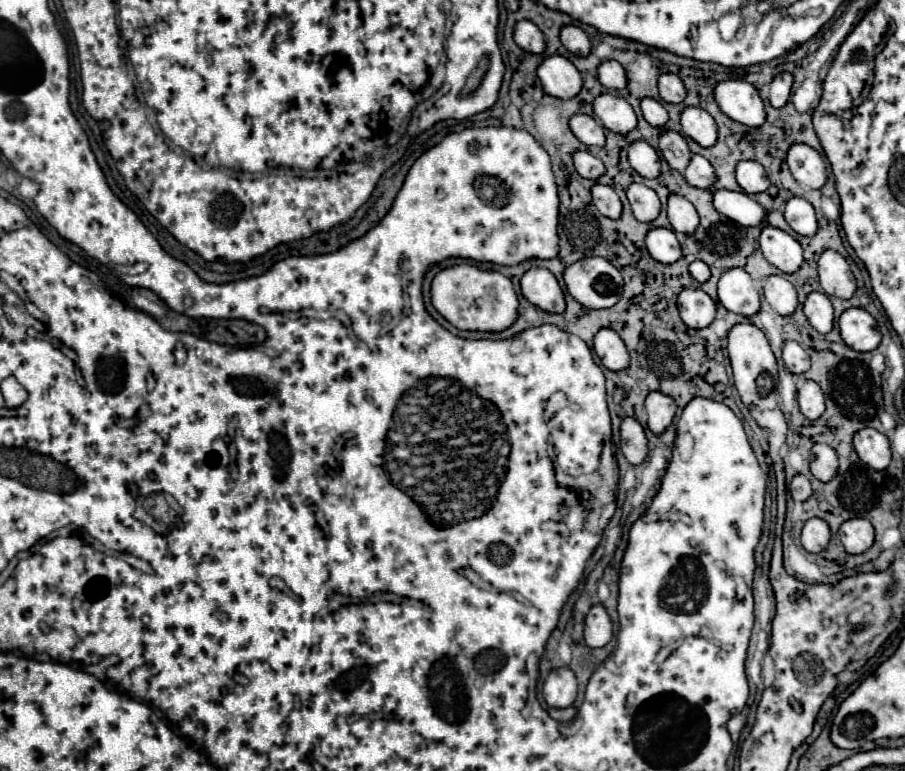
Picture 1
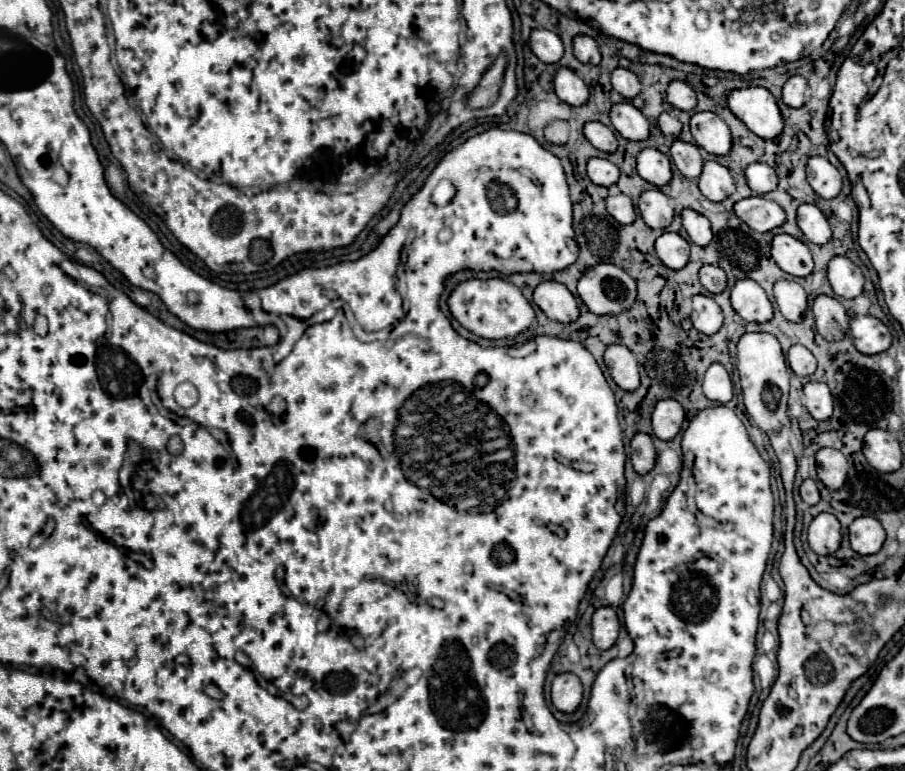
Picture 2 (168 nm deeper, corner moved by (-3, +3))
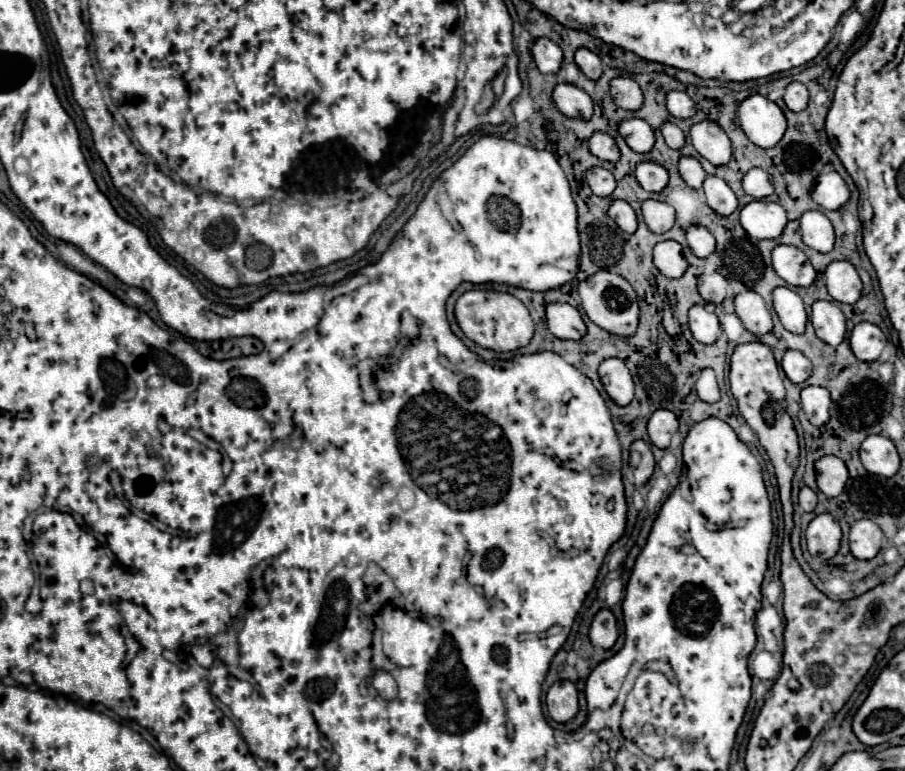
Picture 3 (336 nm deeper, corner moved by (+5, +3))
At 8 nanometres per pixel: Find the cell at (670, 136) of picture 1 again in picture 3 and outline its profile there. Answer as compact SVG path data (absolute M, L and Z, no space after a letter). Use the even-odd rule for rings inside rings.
M681 157L679 159L679 173L681 173L683 181L693 189L701 189L703 181L707 177L701 163L697 159L693 159L693 157Z

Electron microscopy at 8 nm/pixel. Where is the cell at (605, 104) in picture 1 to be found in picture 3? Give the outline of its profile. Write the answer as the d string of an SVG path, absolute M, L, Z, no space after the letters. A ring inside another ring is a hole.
M629 119L619 125L619 133L625 139L625 143L637 151L637 153L649 153L655 145L655 135L653 129L647 121L643 119Z

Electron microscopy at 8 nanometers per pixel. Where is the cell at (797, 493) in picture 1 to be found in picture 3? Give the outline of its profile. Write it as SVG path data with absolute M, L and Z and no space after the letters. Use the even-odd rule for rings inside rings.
M803 487L803 489L799 491L799 505L801 505L803 511L813 513L815 507L817 507L817 495L815 495L809 487Z

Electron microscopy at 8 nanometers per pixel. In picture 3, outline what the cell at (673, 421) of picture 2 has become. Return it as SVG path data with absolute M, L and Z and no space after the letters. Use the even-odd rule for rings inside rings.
M659 409L649 419L647 429L649 429L649 437L651 437L653 445L659 447L659 449L667 449L669 443L671 443L671 437L679 429L679 421L677 421L677 417L671 411Z

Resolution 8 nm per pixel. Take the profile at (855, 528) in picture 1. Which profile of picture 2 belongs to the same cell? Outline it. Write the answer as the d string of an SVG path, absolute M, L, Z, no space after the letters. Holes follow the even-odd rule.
M857 517L857 521L849 525L849 541L851 549L859 555L873 555L885 541L885 529L875 517Z

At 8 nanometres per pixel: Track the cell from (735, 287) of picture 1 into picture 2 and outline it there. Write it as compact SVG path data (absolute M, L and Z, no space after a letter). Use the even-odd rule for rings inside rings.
M741 279L731 289L731 305L745 321L769 321L773 317L767 293L753 279Z

